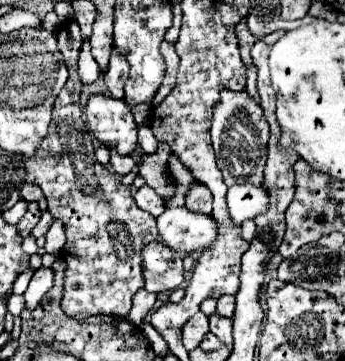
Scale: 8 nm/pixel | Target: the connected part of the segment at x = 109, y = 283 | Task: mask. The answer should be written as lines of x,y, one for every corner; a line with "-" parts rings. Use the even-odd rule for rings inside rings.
75,20
61,26
61,30
57,32
57,44
69,68
69,80
65,82
53,106
49,136
39,144
33,156
23,158
27,174
25,180
37,184
45,192
49,212
53,214
53,218
61,220
65,228
67,240
61,252
67,264
65,294
61,300
63,312
69,318
77,320
89,318
93,314
127,316
131,310
133,294
143,288
141,248
143,244
157,240
159,232
155,226
155,218
135,204
129,186
123,186
119,176
111,174
95,158
93,138
89,136
89,130
81,120
79,94
83,84
77,74
77,58
83,38
-
67,140
81,140
79,144
85,146
83,150
67,150
63,146

